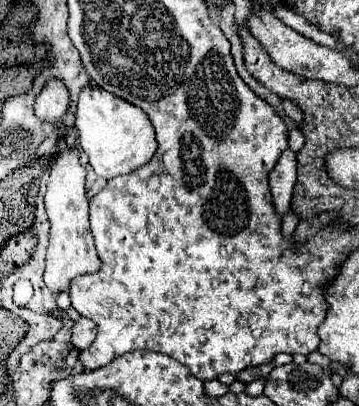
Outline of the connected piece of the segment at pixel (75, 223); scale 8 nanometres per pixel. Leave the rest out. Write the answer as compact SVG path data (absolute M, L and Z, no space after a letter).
M65 138L59 140L59 152L53 158L49 170L49 182L45 192L45 212L49 218L49 246L45 256L45 284L51 292L67 290L75 276L95 272L101 268L101 260L97 256L93 234L89 228L89 212L87 212L87 196L85 196L85 176L87 170L79 162L79 146L65 144Z

